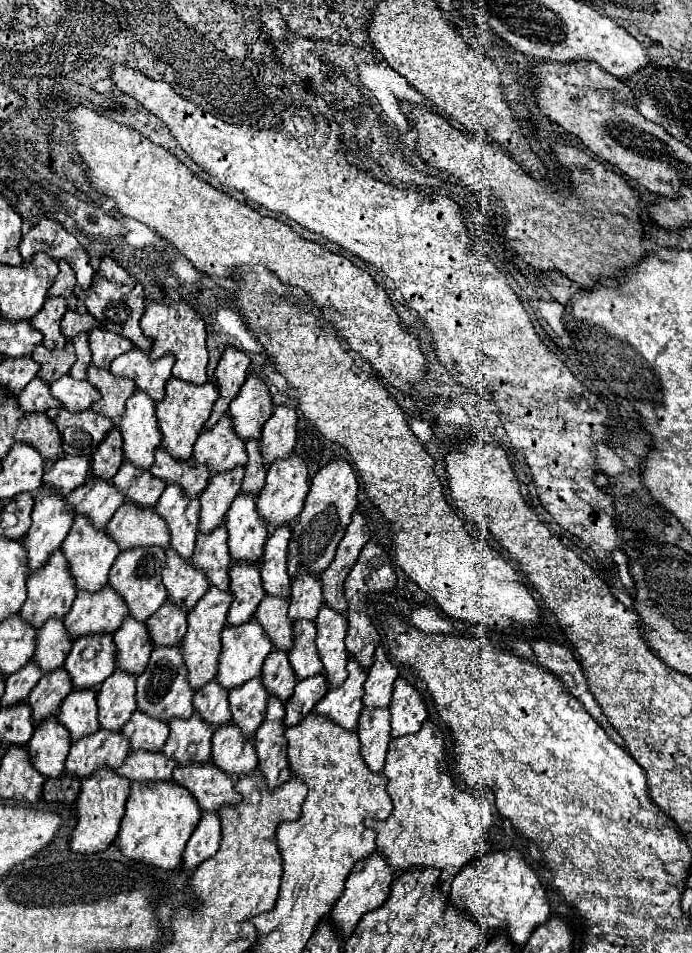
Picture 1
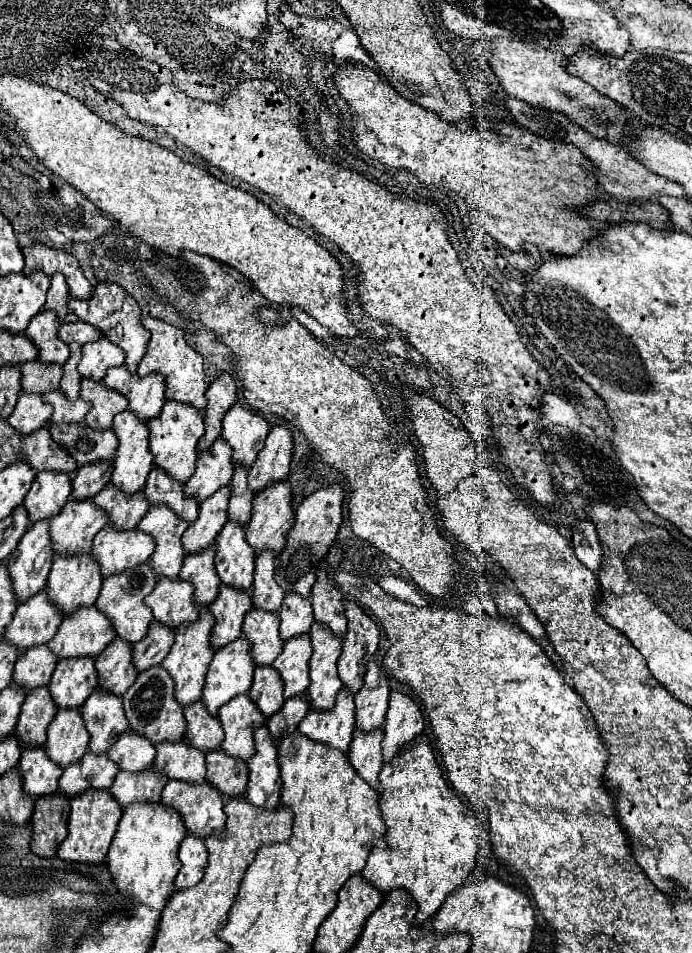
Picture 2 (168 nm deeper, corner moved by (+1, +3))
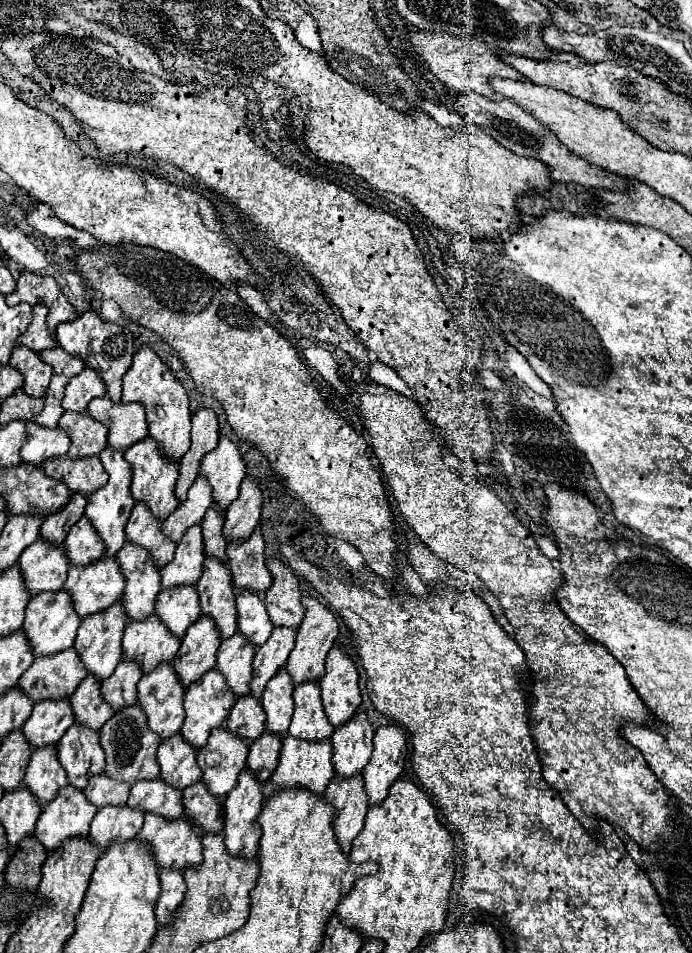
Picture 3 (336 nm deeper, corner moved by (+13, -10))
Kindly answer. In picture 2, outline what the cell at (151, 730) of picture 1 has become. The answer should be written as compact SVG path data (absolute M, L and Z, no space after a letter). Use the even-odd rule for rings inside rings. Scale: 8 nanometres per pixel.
M126 730L108 750L108 758L112 758L120 770L140 772L152 766L156 756L152 740L144 738L144 734L136 734L134 730Z

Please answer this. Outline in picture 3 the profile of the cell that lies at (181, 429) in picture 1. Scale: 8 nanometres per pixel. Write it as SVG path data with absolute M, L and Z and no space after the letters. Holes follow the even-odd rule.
M146 437L140 443L134 443L130 449L124 451L124 459L130 463L132 467L132 481L130 481L130 493L134 497L134 501L144 503L146 507L150 507L152 515L156 519L164 519L168 517L176 507L178 507L178 499L174 495L174 485L178 479L178 463L166 463L156 447L156 441Z

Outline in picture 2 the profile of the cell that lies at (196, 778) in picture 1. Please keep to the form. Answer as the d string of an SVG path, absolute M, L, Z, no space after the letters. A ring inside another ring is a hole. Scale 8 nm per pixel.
M170 780L162 790L160 802L176 808L182 814L188 832L196 836L210 836L216 830L224 830L224 798L210 782L194 784Z

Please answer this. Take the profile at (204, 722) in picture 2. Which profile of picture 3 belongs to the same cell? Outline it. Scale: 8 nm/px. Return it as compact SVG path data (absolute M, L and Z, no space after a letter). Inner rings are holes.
M174 735L168 741L162 741L158 747L158 763L160 763L160 779L176 789L186 789L202 779L202 771L196 763L196 749L180 737Z

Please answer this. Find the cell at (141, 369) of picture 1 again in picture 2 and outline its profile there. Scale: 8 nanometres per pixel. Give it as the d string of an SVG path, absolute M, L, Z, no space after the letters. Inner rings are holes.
M122 364L112 366L112 370L106 372L104 384L122 392L130 402L128 408L134 410L142 420L158 416L166 402L164 378L160 378L160 374L148 374L140 378L138 374L128 374L128 368Z

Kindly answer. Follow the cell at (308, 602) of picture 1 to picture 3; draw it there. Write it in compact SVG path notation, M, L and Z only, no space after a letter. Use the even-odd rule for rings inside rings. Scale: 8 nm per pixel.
M276 627L270 635L270 639L256 649L254 655L254 669L252 669L252 681L250 681L250 693L252 697L260 699L264 693L266 683L280 671L280 667L286 663L288 653L294 647L296 631L288 627Z

